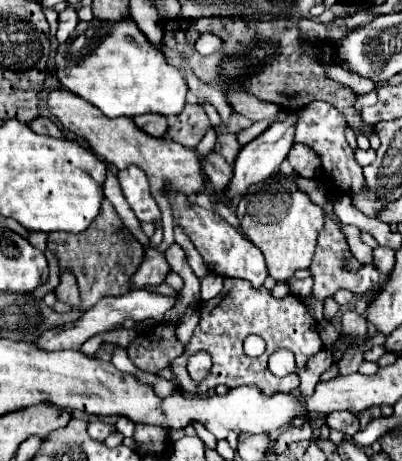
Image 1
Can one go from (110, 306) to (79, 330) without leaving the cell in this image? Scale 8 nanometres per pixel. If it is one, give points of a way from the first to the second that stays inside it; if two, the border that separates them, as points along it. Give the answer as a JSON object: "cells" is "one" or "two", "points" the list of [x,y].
{"cells":"one","points":[[97,324]]}

